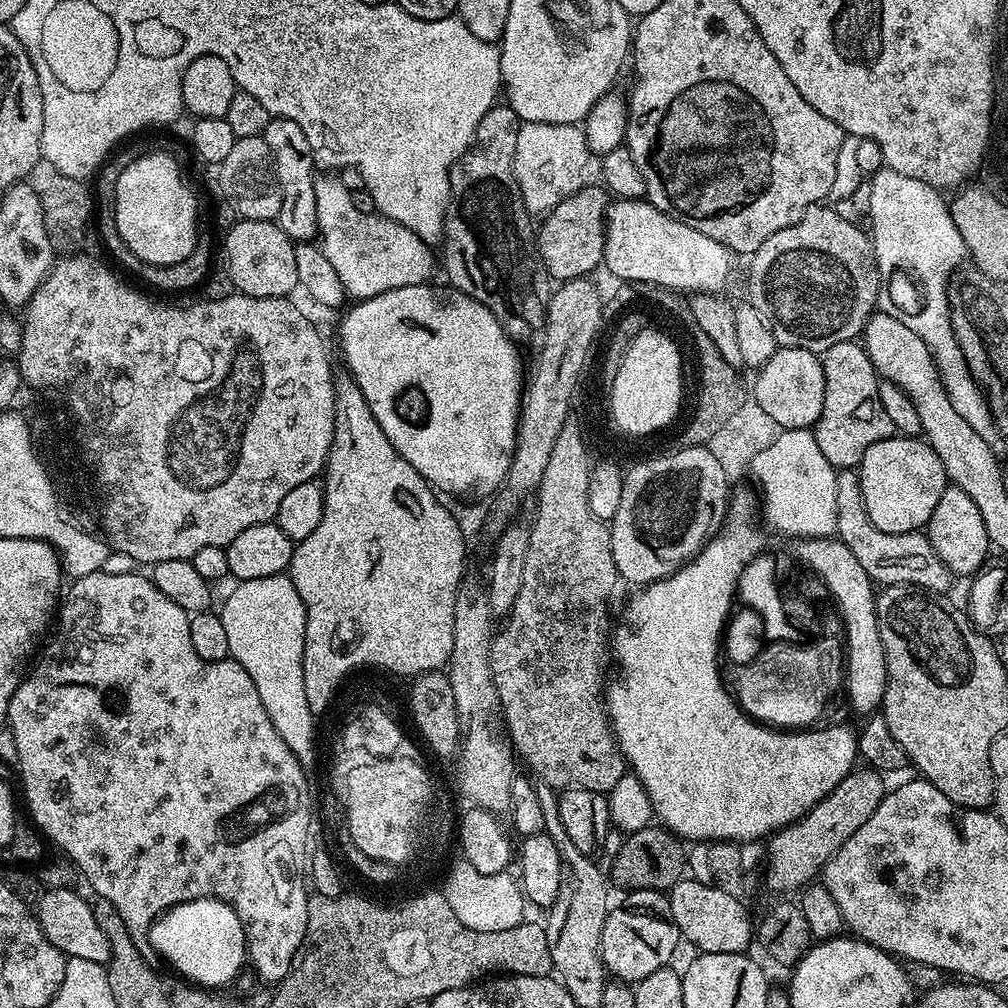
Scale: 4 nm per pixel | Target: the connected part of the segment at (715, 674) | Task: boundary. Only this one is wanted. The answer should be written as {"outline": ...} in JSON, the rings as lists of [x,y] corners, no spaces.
{"outline":[[[740,504],[735,505],[734,511],[730,516],[730,523],[721,531],[719,534],[712,537],[709,540],[707,546],[705,546],[697,556],[689,562],[689,564],[683,564],[680,569],[678,569],[673,576],[668,576],[664,580],[655,580],[652,584],[645,584],[643,587],[639,589],[640,592],[636,597],[633,598],[632,601],[628,604],[628,609],[624,612],[624,621],[621,622],[620,625],[615,625],[614,631],[610,636],[610,656],[616,659],[616,677],[609,679],[606,684],[606,691],[603,693],[604,698],[604,706],[608,714],[608,722],[612,725],[612,732],[616,736],[616,743],[620,745],[620,753],[624,755],[624,759],[626,761],[627,767],[630,769],[631,775],[636,776],[641,782],[642,786],[646,790],[646,794],[650,798],[650,802],[652,803],[654,809],[654,816],[657,821],[663,827],[667,828],[670,832],[675,832],[677,836],[680,837],[681,841],[684,842],[695,842],[701,840],[729,840],[735,842],[743,842],[742,840],[760,840],[763,841],[765,838],[771,837],[773,832],[779,830],[779,828],[784,828],[788,824],[794,823],[794,821],[800,819],[800,817],[805,816],[805,814],[810,811],[811,808],[817,804],[819,800],[822,798],[826,798],[826,794],[830,794],[830,790],[834,790],[834,786],[838,786],[838,782],[842,782],[842,778],[846,778],[846,774],[851,772],[853,768],[857,767],[858,764],[858,736],[855,731],[851,732],[848,728],[843,728],[842,725],[836,724],[833,728],[820,728],[817,732],[810,732],[814,730],[777,730],[772,726],[765,726],[763,723],[757,722],[755,719],[750,717],[744,709],[742,709],[734,699],[733,693],[727,692],[724,689],[724,684],[720,681],[720,668],[716,665],[716,652],[721,651],[722,648],[722,633],[725,631],[726,621],[729,619],[730,613],[733,611],[734,606],[734,597],[737,595],[737,584],[739,582],[739,576],[743,572],[743,568],[747,566],[758,553],[761,551],[760,548],[760,536],[755,532],[754,529],[751,528],[750,525],[744,524],[748,520],[748,510],[747,508]]]}

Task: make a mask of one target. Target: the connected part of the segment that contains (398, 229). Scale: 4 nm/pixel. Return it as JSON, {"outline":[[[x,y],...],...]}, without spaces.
{"outline":[[[314,175],[314,203],[318,205],[318,245],[353,301],[433,279],[433,249],[428,243],[389,216],[362,214],[339,175]]]}

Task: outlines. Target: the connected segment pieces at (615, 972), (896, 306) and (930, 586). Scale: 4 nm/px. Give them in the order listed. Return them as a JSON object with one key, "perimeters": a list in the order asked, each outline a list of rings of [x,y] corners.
{"perimeters":[[[[613,907],[602,926],[601,960],[605,969],[615,979],[635,982],[646,978],[646,974],[654,974],[654,970],[669,967],[673,963],[672,955],[675,954],[679,944],[682,944],[682,937],[678,926],[667,915],[655,916],[648,908]]],[[[887,166],[871,173],[870,180],[872,185],[868,188],[868,216],[872,219],[870,239],[880,276],[879,311],[898,319],[904,326],[914,330],[914,334],[918,334],[922,342],[926,342],[926,346],[932,349],[936,369],[940,371],[940,380],[944,383],[944,389],[954,410],[958,410],[958,414],[966,418],[966,422],[970,422],[974,430],[987,433],[993,427],[992,411],[988,408],[985,393],[981,392],[979,384],[970,374],[968,363],[964,360],[948,317],[946,281],[957,271],[955,268],[967,259],[965,243],[958,232],[958,226],[954,224],[948,209],[949,203],[940,197],[943,196],[941,189],[926,182],[918,182],[918,178],[906,178],[906,174],[898,174],[898,170]]],[[[842,468],[836,474],[834,502],[837,503],[835,535],[848,547],[850,554],[858,558],[862,570],[877,585],[915,584],[918,588],[926,588],[930,592],[947,593],[948,583],[954,580],[942,558],[934,550],[923,531],[906,534],[886,534],[886,530],[878,530],[870,522],[870,514],[866,514],[866,506],[862,502],[860,489],[860,473],[854,468]]]]}

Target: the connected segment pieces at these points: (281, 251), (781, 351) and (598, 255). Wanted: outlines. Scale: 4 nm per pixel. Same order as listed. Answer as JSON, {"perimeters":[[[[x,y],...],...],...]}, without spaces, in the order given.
{"perimeters":[[[[240,218],[223,236],[224,264],[228,267],[229,278],[232,279],[231,287],[239,295],[254,298],[288,298],[293,295],[292,291],[297,291],[299,280],[295,266],[296,244],[280,229],[279,223]]],[[[777,347],[776,352],[755,373],[756,385],[751,385],[751,399],[781,430],[789,428],[811,429],[822,414],[825,378],[820,365],[821,357],[810,350]]],[[[599,183],[581,186],[576,193],[554,206],[534,232],[536,251],[553,281],[587,277],[604,259],[604,217],[608,215],[610,196]]]]}

